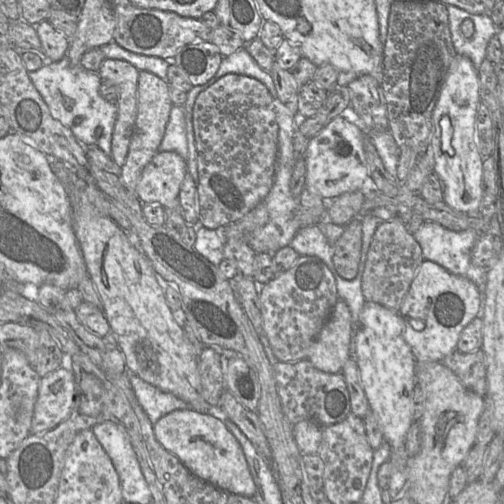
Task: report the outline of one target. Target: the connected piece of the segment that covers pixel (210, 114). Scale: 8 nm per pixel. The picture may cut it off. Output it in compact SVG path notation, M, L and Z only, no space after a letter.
M234 73L222 76L198 95L193 124L198 153L198 222L213 230L239 221L270 192L277 167L279 126L268 88L255 78Z

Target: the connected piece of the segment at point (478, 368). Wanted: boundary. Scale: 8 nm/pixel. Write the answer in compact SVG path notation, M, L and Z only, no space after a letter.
M481 348L469 353L454 350L442 360L442 363L466 388L485 398L487 395L486 360Z

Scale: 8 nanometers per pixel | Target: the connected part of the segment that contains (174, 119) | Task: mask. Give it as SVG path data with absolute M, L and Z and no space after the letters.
M173 105L164 137L158 147L158 152L174 151L186 161L188 158L188 141L184 106Z

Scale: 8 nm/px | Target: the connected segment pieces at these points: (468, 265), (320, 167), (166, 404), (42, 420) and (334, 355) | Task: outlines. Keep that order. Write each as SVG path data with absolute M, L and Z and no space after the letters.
M425 221L414 233L424 260L437 263L448 272L473 282L483 295L487 271L472 264L471 250L478 235L473 230L452 231L433 221Z
M337 116L315 137L310 139L305 153L306 186L324 201L331 202L340 195L361 190L369 176L364 148L364 135L354 124Z
M129 373L129 380L139 405L152 424L174 410L191 408L187 402L143 381L133 373Z
M60 366L40 379L34 406L31 434L40 434L56 427L73 409L74 376L70 369Z
M338 299L332 312L308 349L306 359L318 370L341 373L350 358L351 314L347 304Z

